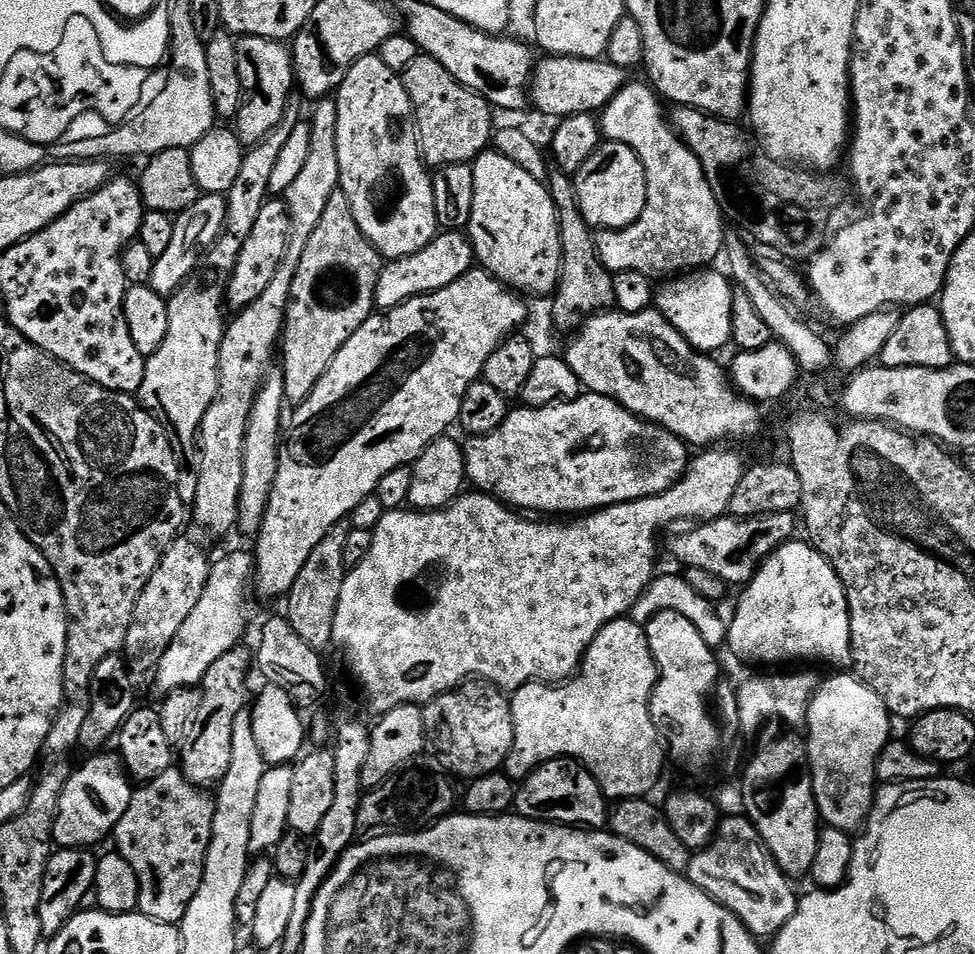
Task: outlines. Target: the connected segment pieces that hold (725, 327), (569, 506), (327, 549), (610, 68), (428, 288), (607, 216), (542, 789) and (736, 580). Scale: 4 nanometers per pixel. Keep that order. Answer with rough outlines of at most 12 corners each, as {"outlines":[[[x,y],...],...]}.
{"outlines":[[[693,270],[655,289],[654,308],[697,352],[732,339],[734,284]],[[605,396],[509,411],[464,448],[516,510],[591,514],[684,476],[679,436]],[[349,525],[314,546],[286,618],[318,653],[334,644]],[[545,55],[530,100],[567,118],[599,113],[630,76],[606,58]],[[463,231],[387,261],[376,308],[387,310],[458,282],[474,267]],[[608,140],[574,174],[594,230],[638,222],[646,170]],[[548,760],[523,780],[527,820],[600,830],[610,804],[583,764]],[[791,512],[719,516],[672,540],[689,568],[743,586],[797,535]]]}

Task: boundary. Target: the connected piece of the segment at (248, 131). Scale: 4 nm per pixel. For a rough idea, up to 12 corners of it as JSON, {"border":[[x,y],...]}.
{"border":[[237,39],[234,131],[265,140],[290,111],[287,43]]}

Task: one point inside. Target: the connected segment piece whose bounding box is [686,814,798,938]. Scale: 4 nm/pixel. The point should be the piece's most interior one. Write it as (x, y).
(735, 869)

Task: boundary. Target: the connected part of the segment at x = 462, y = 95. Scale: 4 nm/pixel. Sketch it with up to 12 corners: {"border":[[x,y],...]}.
{"border":[[422,54],[402,79],[429,169],[493,143],[492,105]]}

